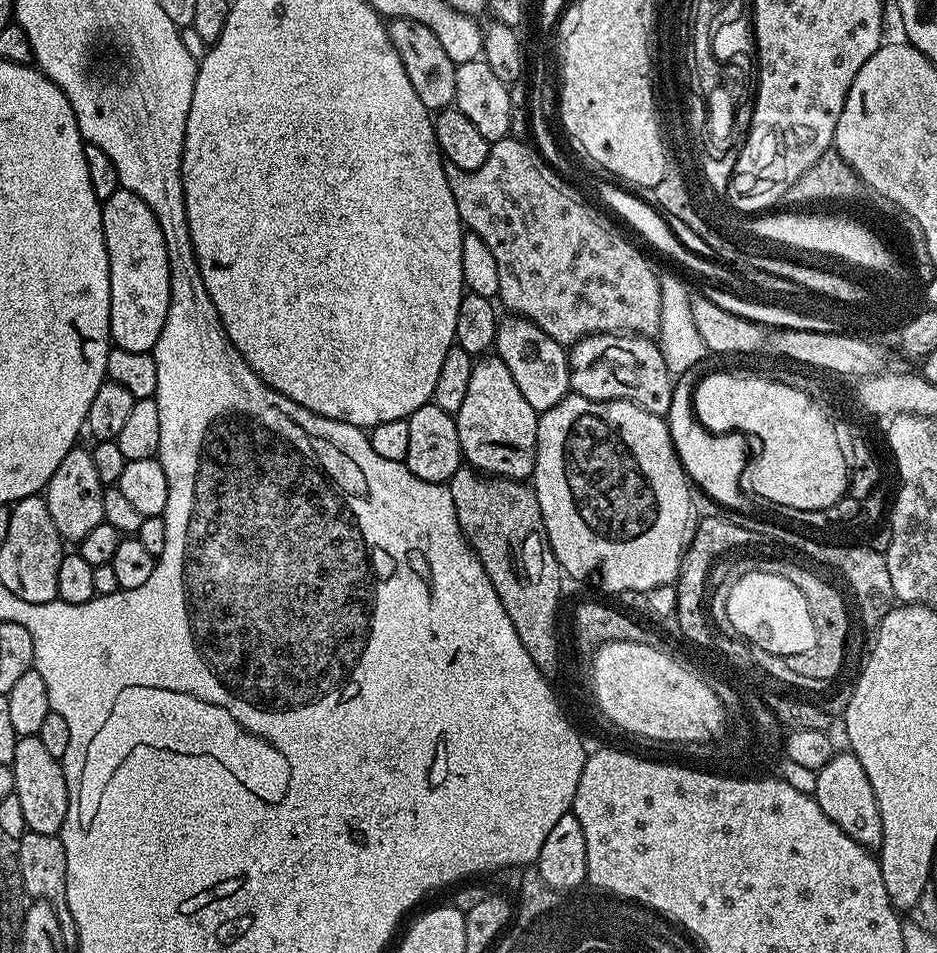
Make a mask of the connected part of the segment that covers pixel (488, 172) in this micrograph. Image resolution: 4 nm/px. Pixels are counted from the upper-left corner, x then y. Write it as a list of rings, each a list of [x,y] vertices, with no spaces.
[[[505,138],[503,140],[491,141],[488,157],[478,170],[462,170],[458,166],[445,163],[444,173],[446,182],[450,182],[450,194],[454,194],[454,206],[458,206],[460,223],[467,231],[478,234],[482,242],[486,242],[486,247],[490,249],[490,254],[494,254],[494,262],[498,265],[498,286],[500,287],[499,303],[509,308],[508,312],[517,317],[524,317],[540,327],[546,334],[556,342],[565,346],[578,343],[582,338],[594,336],[598,332],[611,332],[613,334],[635,334],[637,336],[647,336],[656,338],[660,335],[660,319],[662,318],[662,302],[660,301],[660,276],[652,269],[652,264],[595,208],[592,204],[584,201],[584,196],[576,188],[571,188],[567,184],[565,177],[551,167],[543,159],[535,147],[531,148],[531,143],[523,140],[513,140]]]

